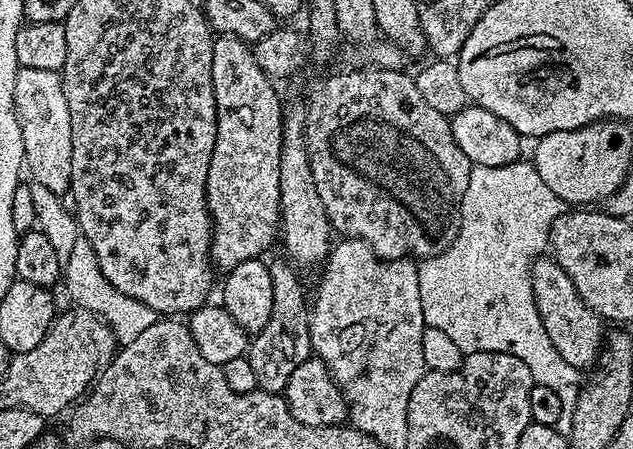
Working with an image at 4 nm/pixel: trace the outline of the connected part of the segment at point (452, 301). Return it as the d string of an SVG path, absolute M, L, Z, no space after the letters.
M519 160L512 164L504 164L500 168L474 166L471 169L470 179L468 180L468 192L464 192L462 220L458 227L456 240L443 254L438 254L434 258L427 258L418 266L418 279L420 280L420 308L424 312L424 320L427 326L440 328L440 332L445 332L462 349L463 355L475 354L476 352L504 352L505 354L511 354L520 360L524 360L524 364L528 364L528 368L532 372L535 383L544 388L552 388L552 392L556 392L556 396L560 396L563 413L560 416L557 427L559 430L566 432L570 428L569 415L574 411L574 405L578 399L578 391L580 389L578 376L580 376L580 370L562 359L560 353L552 346L552 342L548 340L544 325L541 323L540 314L536 310L536 301L533 299L532 292L532 280L530 279L531 262L535 258L547 253L548 247L552 242L554 222L563 213L564 203L558 199L556 192L552 192L552 188L548 188L548 184L544 184L544 180L540 180L540 172L536 172L533 161Z

